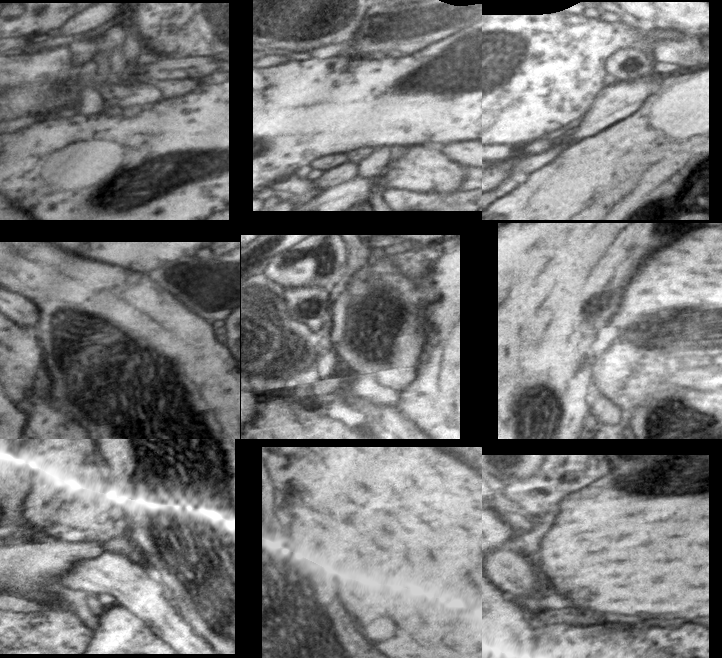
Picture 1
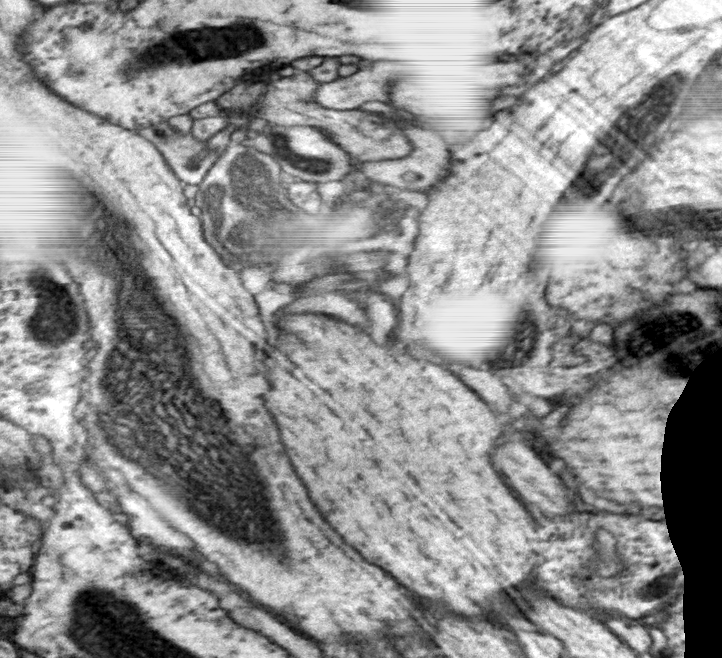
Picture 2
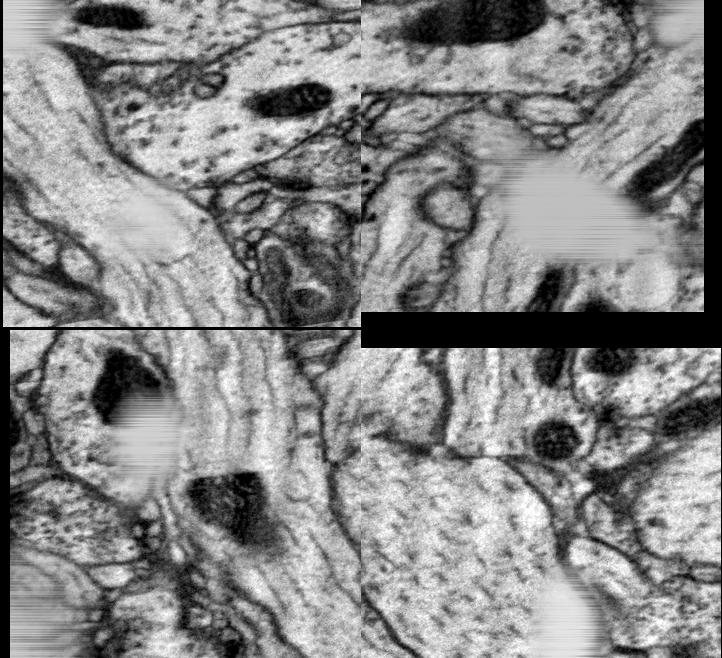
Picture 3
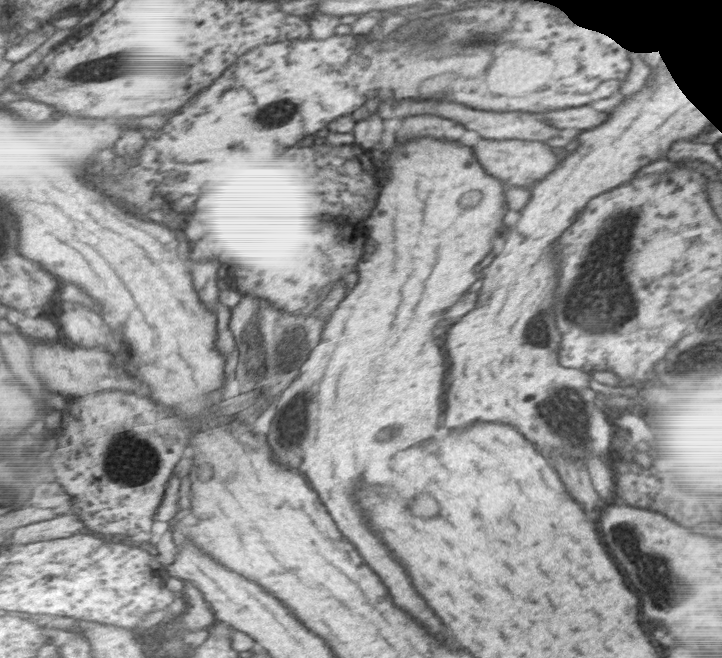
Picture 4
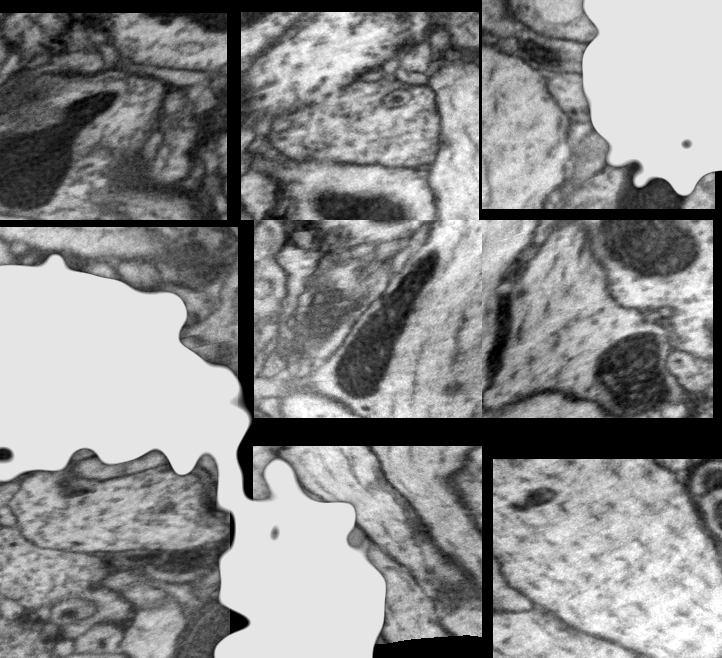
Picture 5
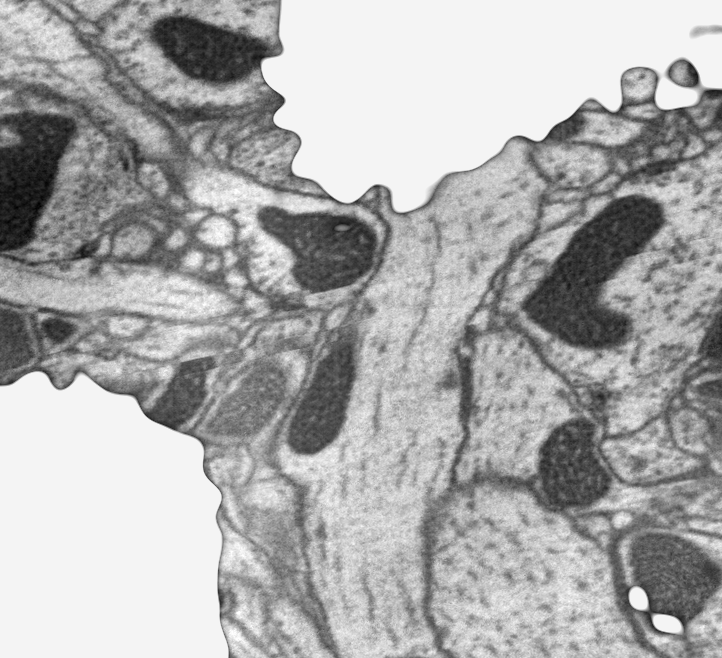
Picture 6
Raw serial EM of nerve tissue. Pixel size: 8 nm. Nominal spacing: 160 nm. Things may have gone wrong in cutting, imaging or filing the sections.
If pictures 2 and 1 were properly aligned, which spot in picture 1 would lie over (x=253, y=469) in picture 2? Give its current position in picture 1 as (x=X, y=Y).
(x=307, y=599)

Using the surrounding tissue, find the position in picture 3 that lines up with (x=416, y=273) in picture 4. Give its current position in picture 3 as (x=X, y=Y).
(x=407, y=242)

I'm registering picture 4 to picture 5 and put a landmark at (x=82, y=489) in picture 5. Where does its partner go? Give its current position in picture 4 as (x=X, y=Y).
(x=49, y=546)

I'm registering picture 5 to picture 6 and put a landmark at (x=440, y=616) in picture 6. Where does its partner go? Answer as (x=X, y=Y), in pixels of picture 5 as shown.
(x=530, y=578)

